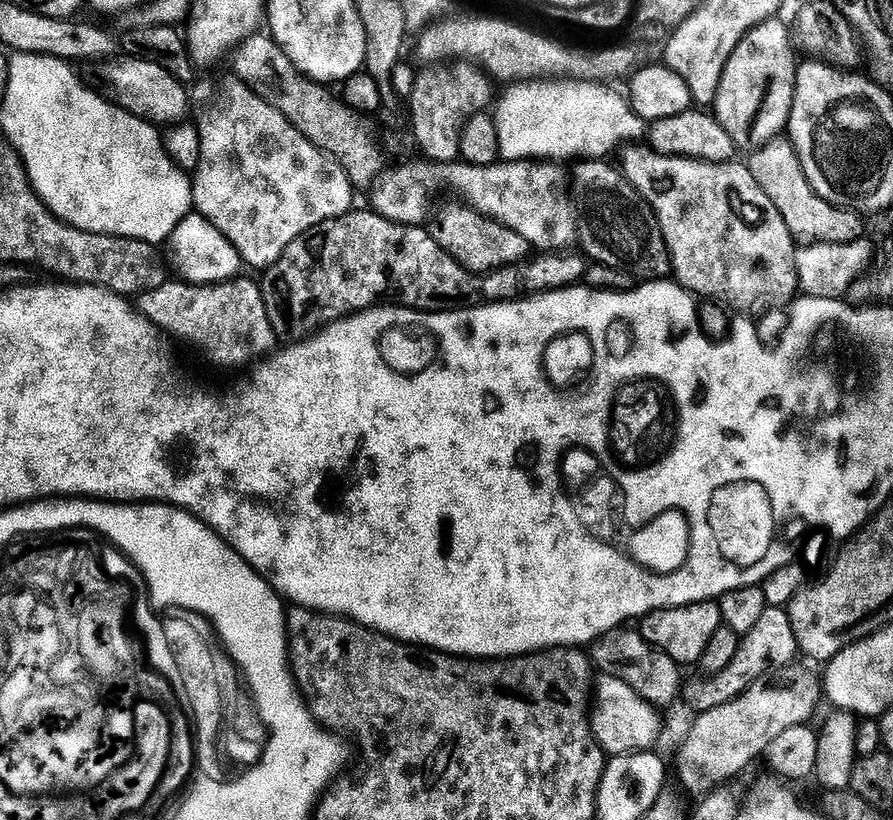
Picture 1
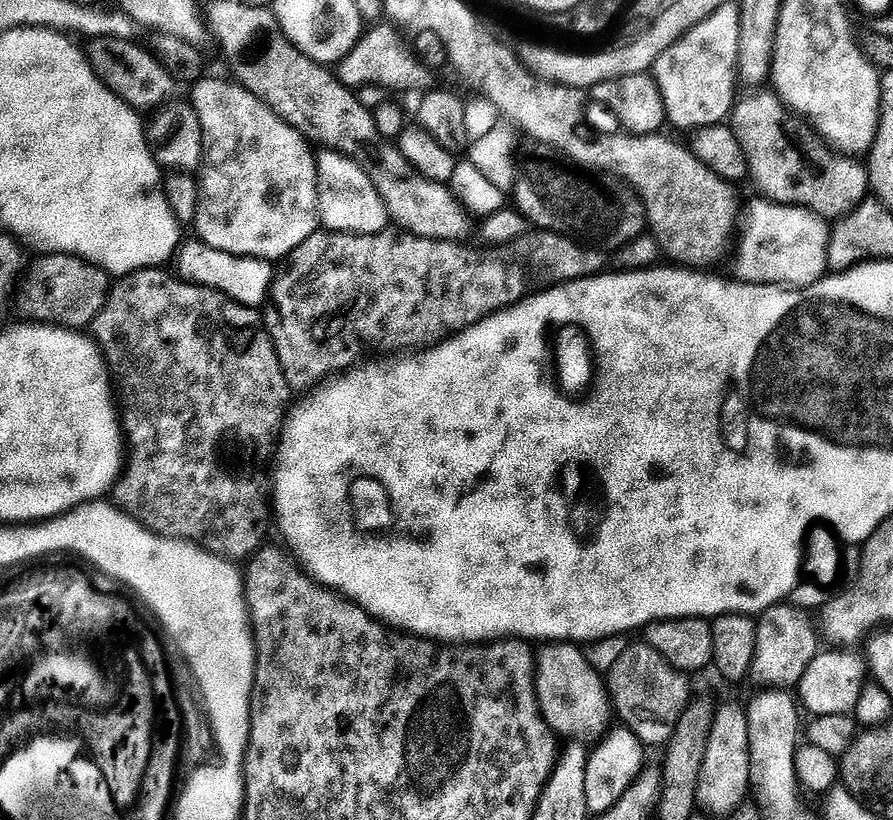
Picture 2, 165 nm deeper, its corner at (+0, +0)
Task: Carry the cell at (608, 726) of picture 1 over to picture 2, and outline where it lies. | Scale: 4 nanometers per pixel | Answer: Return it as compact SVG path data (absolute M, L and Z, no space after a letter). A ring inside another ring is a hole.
M556 642L545 648L548 649L538 656L536 673L536 696L540 700L541 716L561 737L572 735L580 740L599 741L609 731L612 716L614 720L614 705L606 687L605 677L596 673L595 666L576 649L579 647L575 643Z

